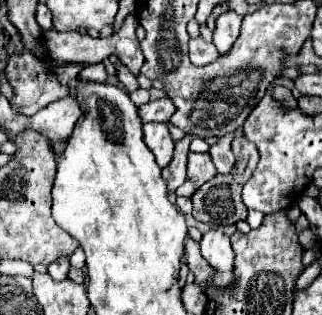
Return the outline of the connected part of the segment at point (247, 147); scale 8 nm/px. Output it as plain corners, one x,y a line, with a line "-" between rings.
244,136
234,138
232,150
234,150
234,156
236,156
236,164
230,170
230,174
216,174
212,180
202,184
198,188
198,192
192,196
192,202
194,202
192,216
196,220
214,222
214,224
234,224
234,222
246,218
248,212
246,212
246,206
242,202
240,190
242,190
242,186
248,182
248,178
252,176
252,172
258,166
258,150
256,150
256,146
252,142
246,142

